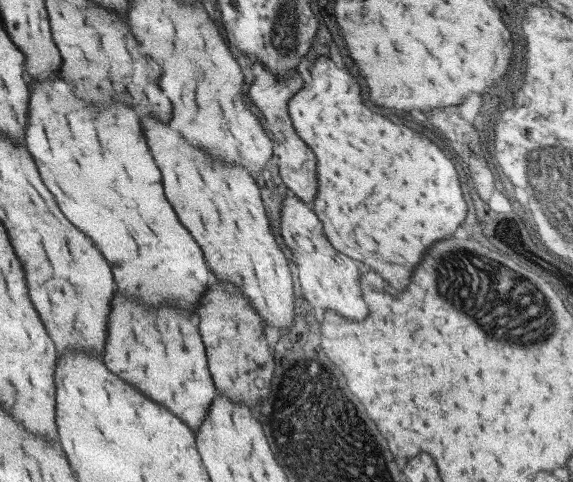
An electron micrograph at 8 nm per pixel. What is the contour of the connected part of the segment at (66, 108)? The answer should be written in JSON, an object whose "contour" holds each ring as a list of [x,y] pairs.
{"contour":[[[56,75],[58,79],[48,80],[48,82],[32,82],[29,81],[28,87],[30,89],[29,98],[29,118],[26,128],[26,148],[28,152],[36,161],[38,171],[40,171],[40,177],[44,181],[44,185],[48,187],[48,191],[52,193],[58,207],[61,212],[66,216],[66,219],[72,222],[84,235],[88,235],[94,245],[100,249],[100,253],[106,257],[110,269],[112,269],[112,275],[114,275],[114,281],[118,285],[118,291],[126,297],[134,297],[138,303],[144,303],[148,307],[158,307],[158,305],[179,305],[182,309],[186,309],[186,312],[192,311],[198,307],[198,303],[201,301],[201,297],[207,292],[207,289],[217,281],[217,277],[210,271],[209,265],[202,255],[202,249],[198,247],[198,243],[190,237],[190,233],[182,227],[182,223],[178,221],[178,215],[172,211],[170,203],[166,201],[164,197],[164,191],[162,191],[162,175],[150,155],[150,149],[146,145],[146,139],[142,135],[142,129],[138,125],[138,117],[136,113],[126,107],[126,105],[120,105],[120,107],[106,107],[106,109],[96,109],[96,107],[88,107],[92,103],[86,103],[83,97],[79,97],[75,93],[74,84],[66,82],[60,75]]]}

